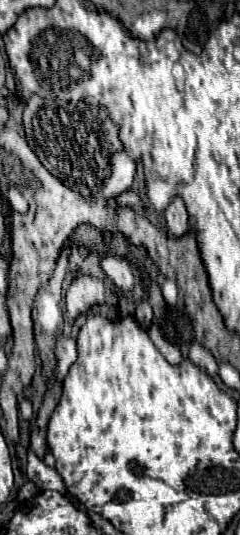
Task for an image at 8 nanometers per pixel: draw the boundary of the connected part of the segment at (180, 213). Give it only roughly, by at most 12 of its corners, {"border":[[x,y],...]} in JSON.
{"border":[[179,195],[165,209],[167,227],[175,237],[189,229],[189,215]]}

